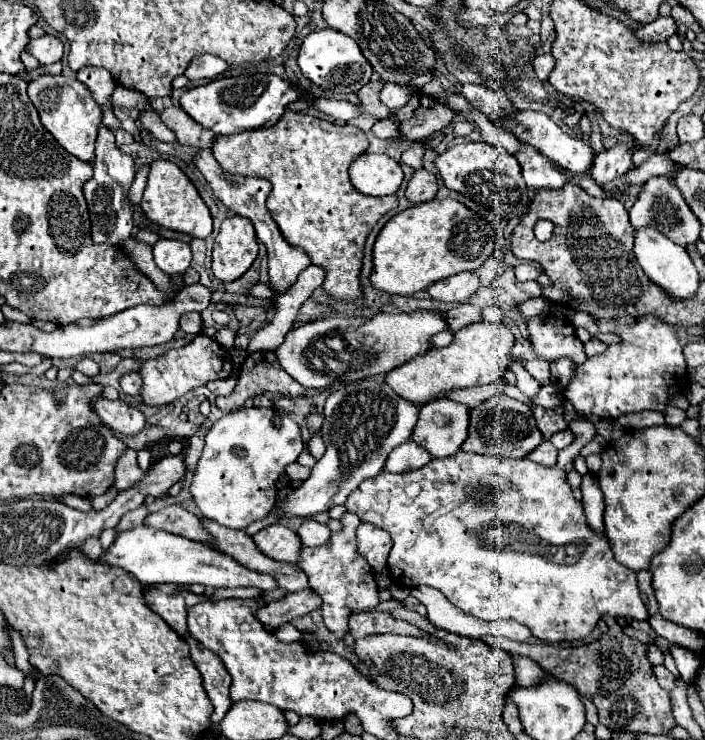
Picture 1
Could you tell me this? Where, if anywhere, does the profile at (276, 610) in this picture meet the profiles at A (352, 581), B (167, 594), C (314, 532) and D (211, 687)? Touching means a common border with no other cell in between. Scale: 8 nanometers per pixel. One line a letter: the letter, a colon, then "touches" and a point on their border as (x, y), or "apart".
A: touches (316, 594)
B: apart
C: apart
D: apart

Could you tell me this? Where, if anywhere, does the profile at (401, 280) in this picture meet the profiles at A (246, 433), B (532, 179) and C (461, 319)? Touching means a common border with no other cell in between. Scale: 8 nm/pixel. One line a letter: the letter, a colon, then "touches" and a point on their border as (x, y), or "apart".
A: apart
B: apart
C: apart

